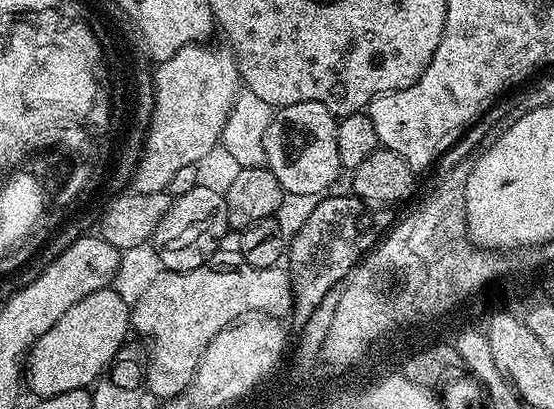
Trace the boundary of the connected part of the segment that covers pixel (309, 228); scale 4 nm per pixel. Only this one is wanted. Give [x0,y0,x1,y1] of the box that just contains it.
[288,196,380,328]

